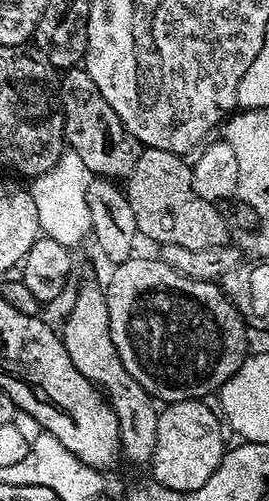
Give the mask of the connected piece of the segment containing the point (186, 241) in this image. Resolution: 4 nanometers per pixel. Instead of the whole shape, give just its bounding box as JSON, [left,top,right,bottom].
[126,148,229,249]

